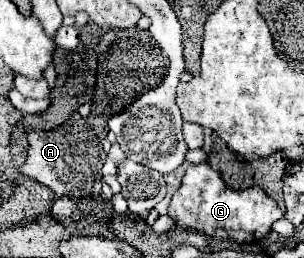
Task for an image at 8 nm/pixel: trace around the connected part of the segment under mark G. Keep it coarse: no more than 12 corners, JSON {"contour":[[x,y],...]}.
{"contour":[[186,170],[168,214],[182,228],[254,242],[286,210],[260,186]]}

